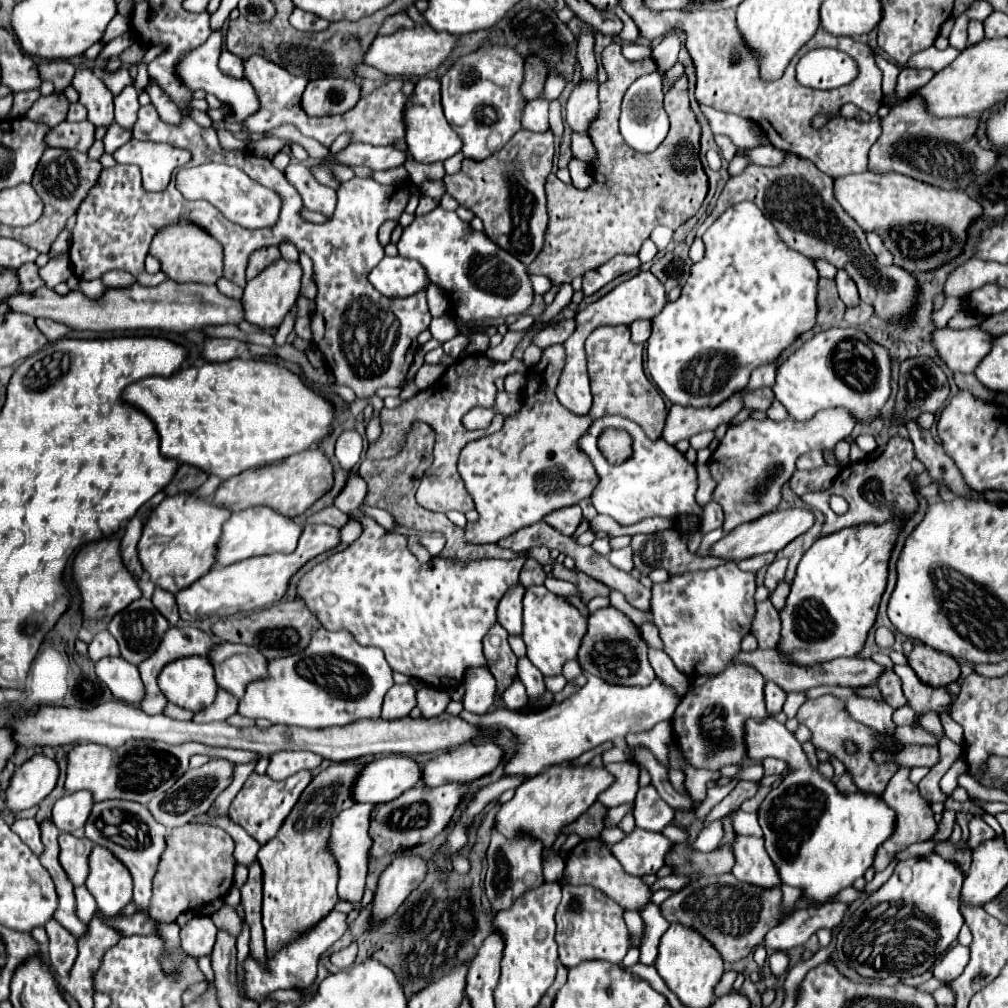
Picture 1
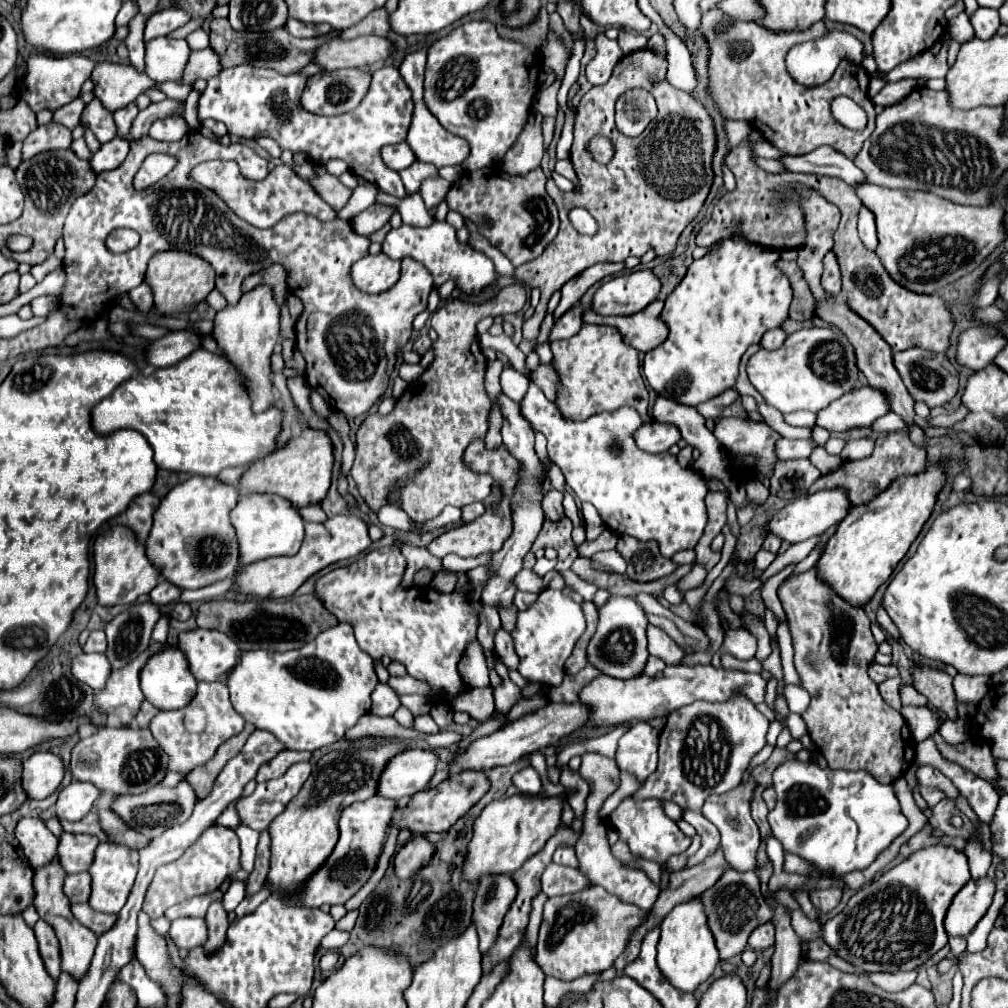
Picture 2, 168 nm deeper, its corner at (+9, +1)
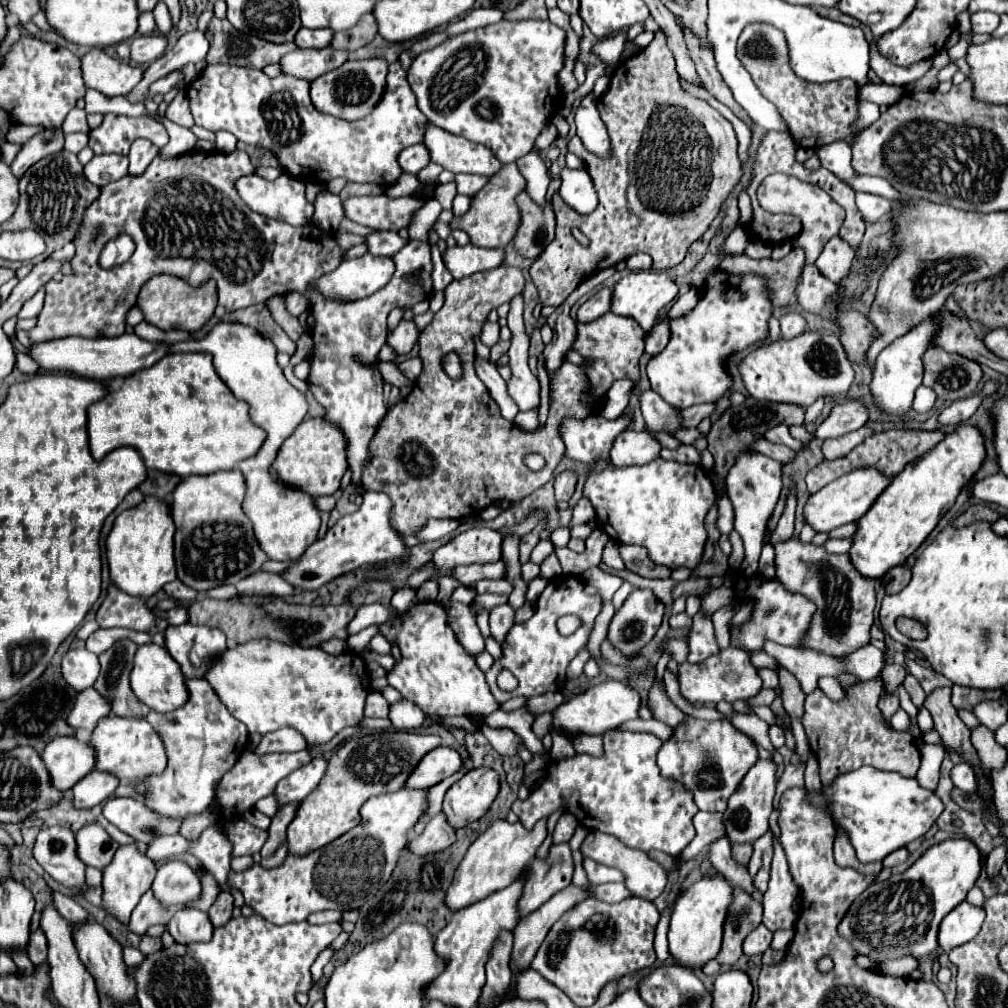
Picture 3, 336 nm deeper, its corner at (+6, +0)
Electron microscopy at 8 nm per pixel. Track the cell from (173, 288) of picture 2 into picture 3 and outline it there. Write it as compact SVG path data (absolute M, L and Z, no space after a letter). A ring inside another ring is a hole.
M160 273L150 277L138 295L138 307L144 311L144 319L164 331L168 329L184 329L184 331L198 331L212 315L216 307L216 281L206 281L204 285L192 287L186 279L174 277L168 273Z

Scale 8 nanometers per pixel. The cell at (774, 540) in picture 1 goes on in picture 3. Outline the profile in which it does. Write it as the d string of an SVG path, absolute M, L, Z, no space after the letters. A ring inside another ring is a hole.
M856 469L808 497L808 501L804 505L804 513L802 513L804 523L810 525L816 533L828 533L840 525L852 523L870 509L874 499L886 489L888 483L890 483L890 479L880 475L876 469Z

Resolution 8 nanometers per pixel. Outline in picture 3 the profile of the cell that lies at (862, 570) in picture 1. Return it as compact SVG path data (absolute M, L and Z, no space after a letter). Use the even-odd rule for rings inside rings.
M958 425L936 449L908 463L878 495L868 513L856 521L858 529L852 535L852 547L848 551L854 569L866 579L882 579L890 569L904 565L936 527L940 517L954 505L960 489L980 469L984 453L984 441L978 429Z

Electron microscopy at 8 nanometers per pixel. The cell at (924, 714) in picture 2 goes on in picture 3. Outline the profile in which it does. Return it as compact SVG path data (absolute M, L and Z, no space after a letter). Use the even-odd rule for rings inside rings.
M898 709L896 715L894 715L890 721L892 721L892 725L894 725L896 729L900 729L900 731L908 731L908 729L912 727L912 719L910 719L910 715L908 715L904 709Z

